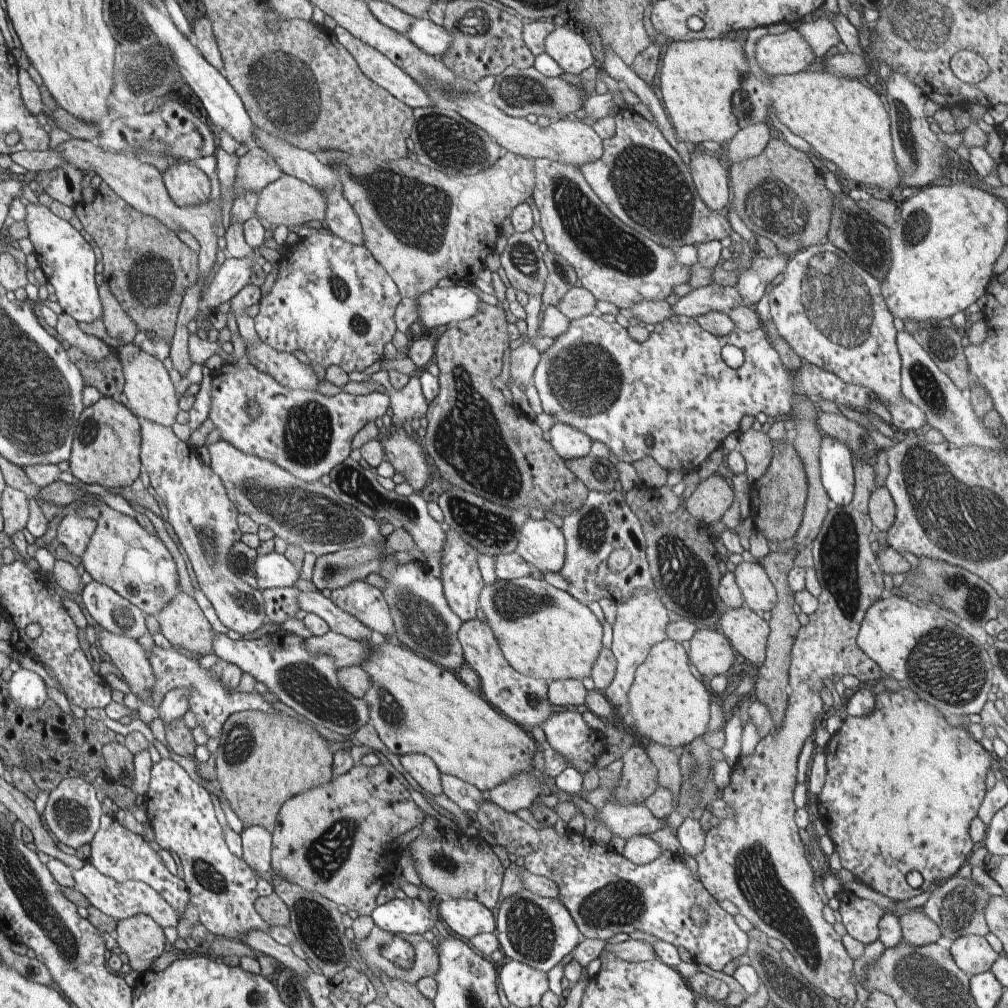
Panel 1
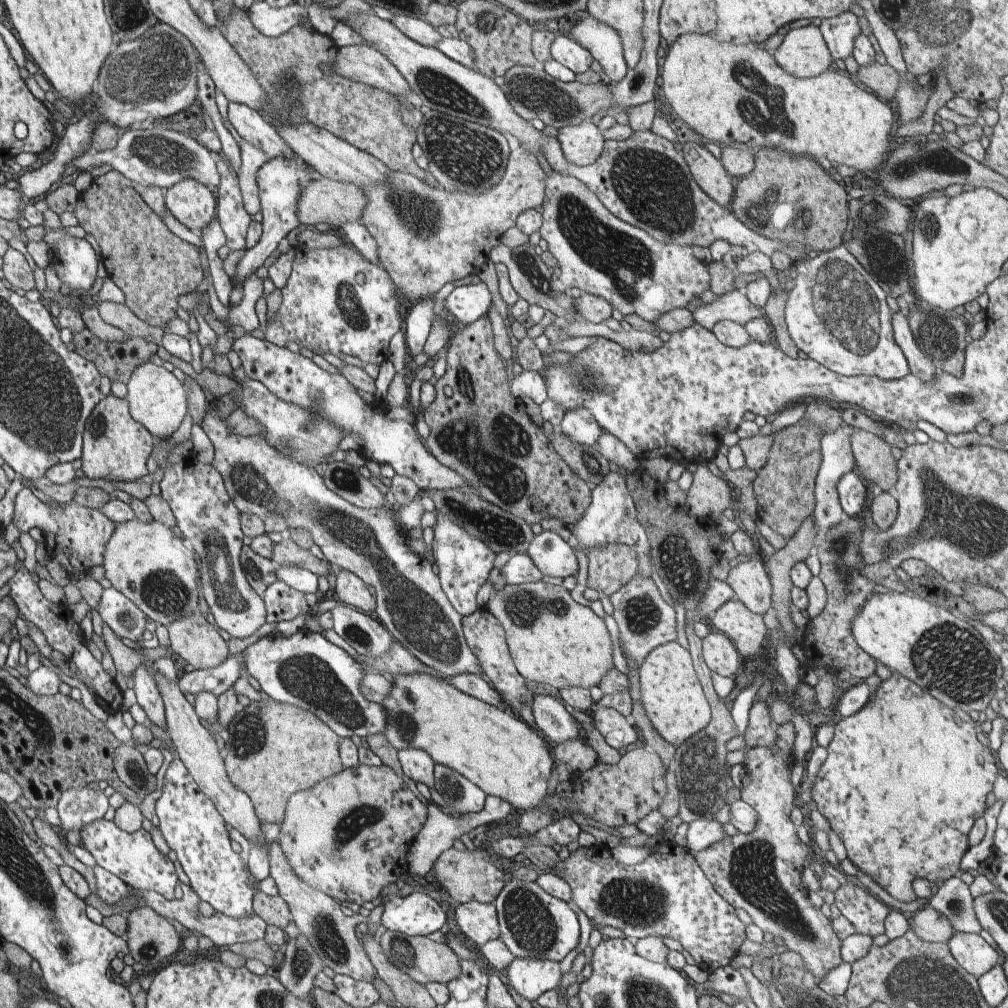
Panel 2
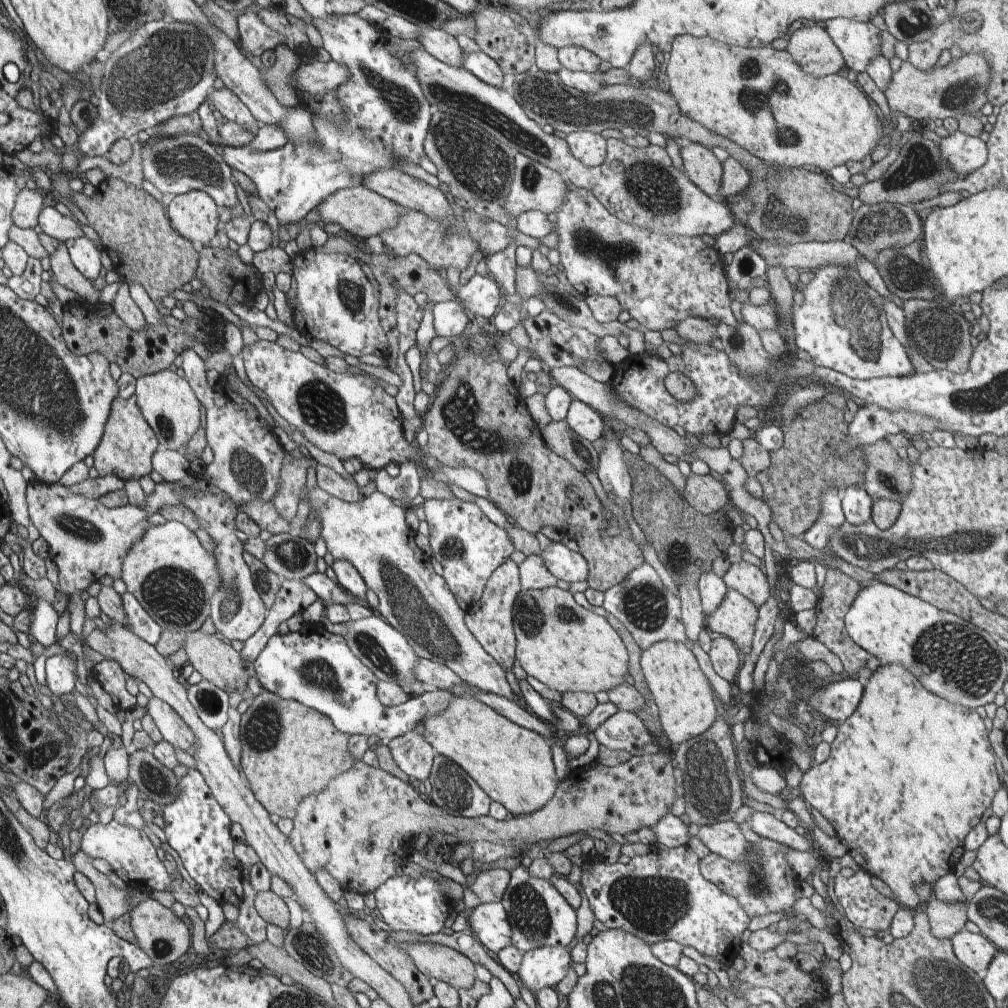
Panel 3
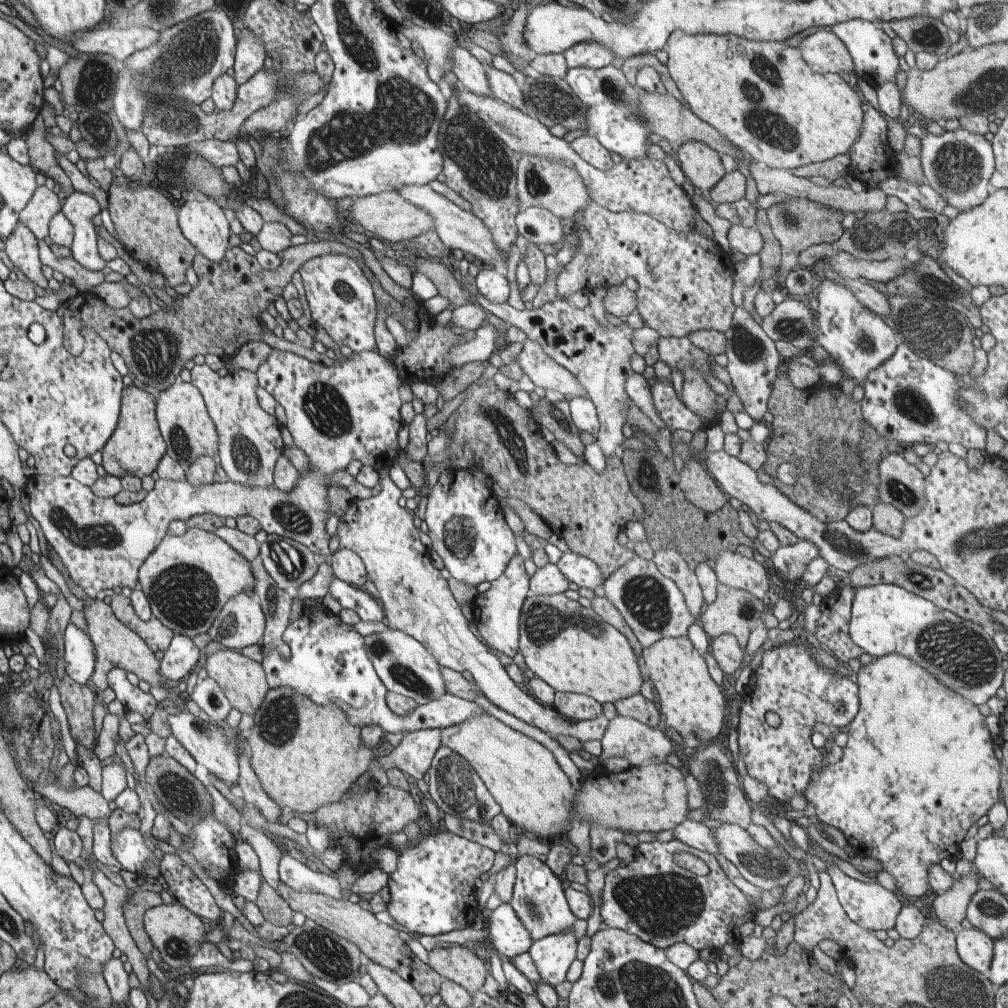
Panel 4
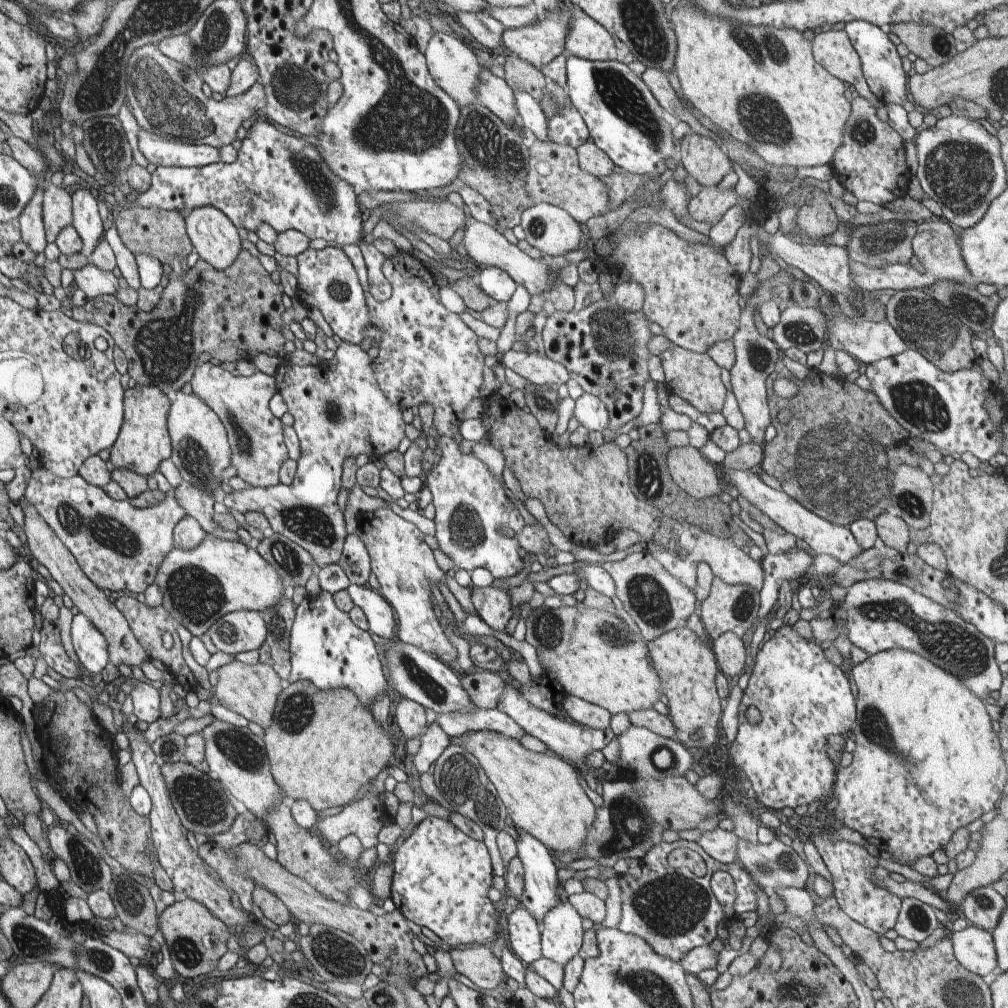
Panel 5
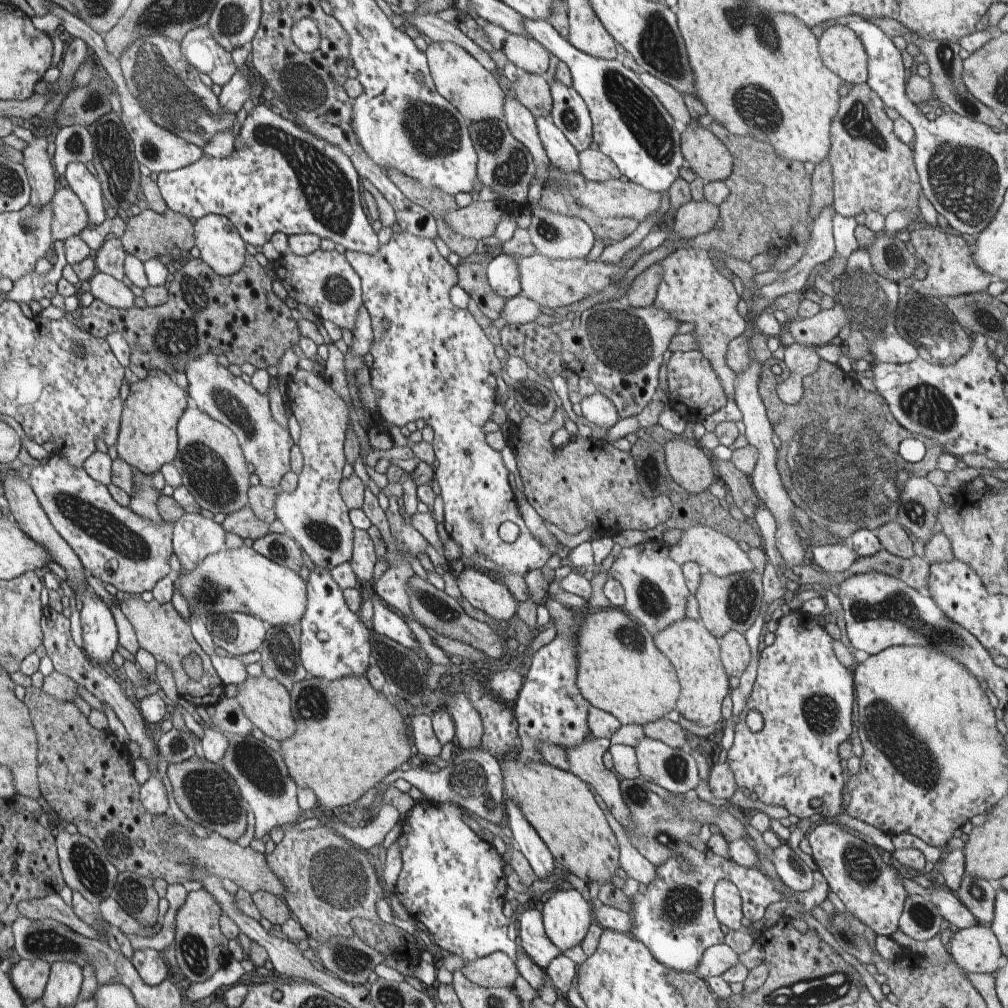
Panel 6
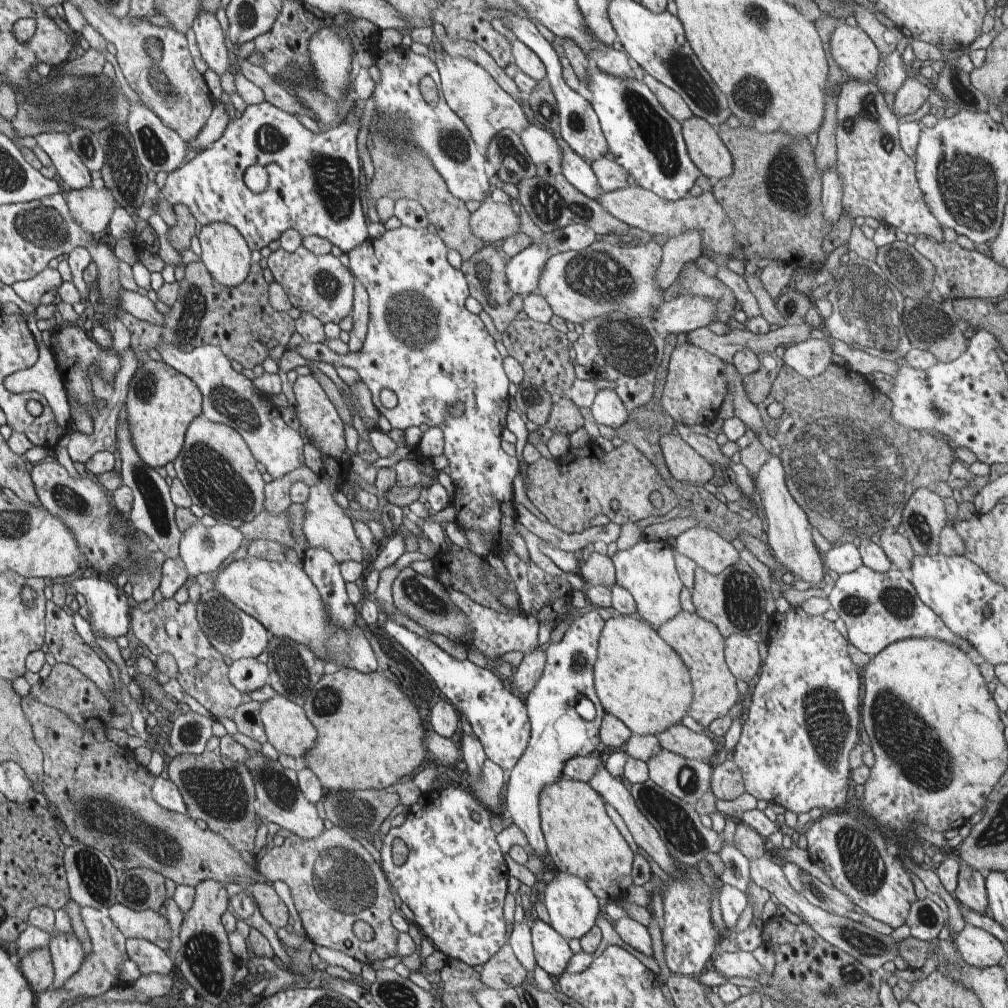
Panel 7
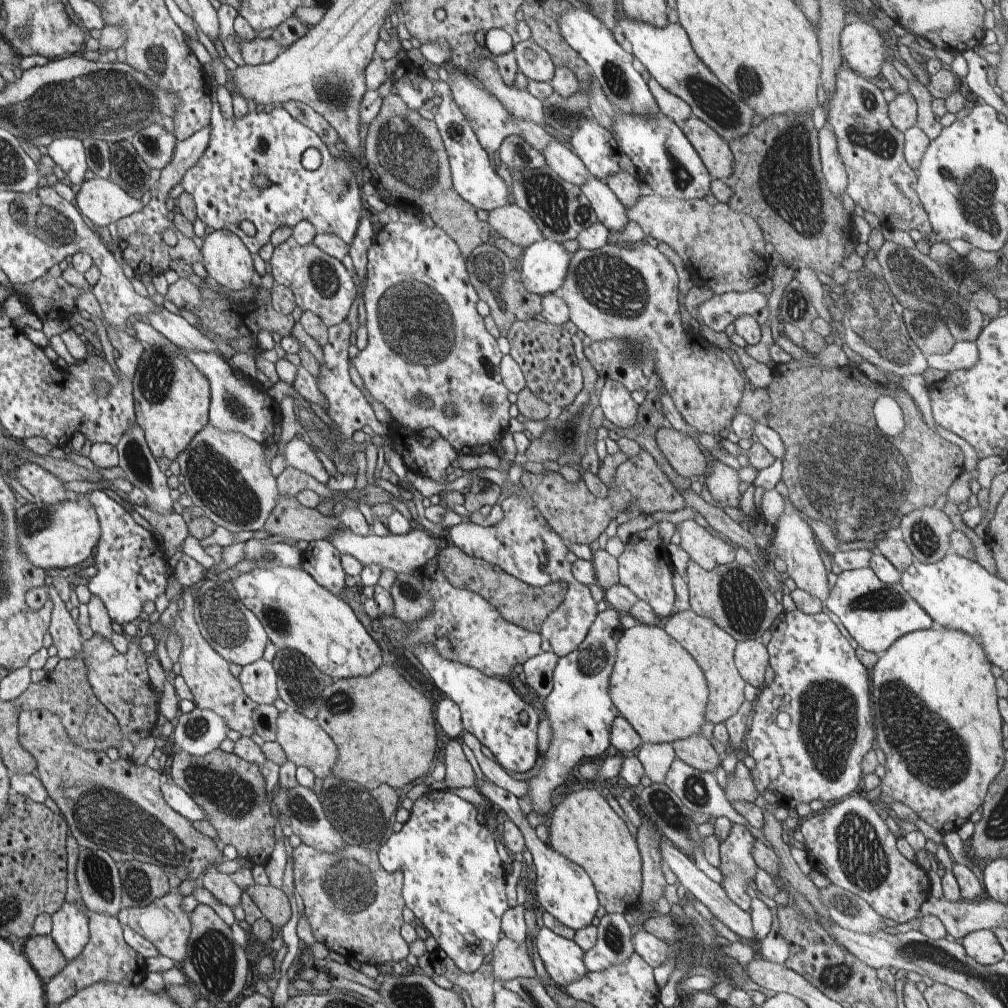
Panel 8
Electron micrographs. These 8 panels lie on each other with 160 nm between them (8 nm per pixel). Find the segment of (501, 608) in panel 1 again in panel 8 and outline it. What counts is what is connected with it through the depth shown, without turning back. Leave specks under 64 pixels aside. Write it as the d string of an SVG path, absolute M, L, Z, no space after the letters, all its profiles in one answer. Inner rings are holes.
M638 623L634 628L624 629L618 635L615 668L611 675L611 699L618 712L641 736L643 743L675 743L696 735L703 736L709 686L696 659L664 629Z

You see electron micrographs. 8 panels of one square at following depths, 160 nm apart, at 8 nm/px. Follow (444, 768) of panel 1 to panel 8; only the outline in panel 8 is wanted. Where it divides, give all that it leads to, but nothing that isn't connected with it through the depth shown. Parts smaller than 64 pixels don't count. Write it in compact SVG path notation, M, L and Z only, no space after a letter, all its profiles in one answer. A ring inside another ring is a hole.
M586 788L570 793L558 806L549 813L548 830L550 846L564 855L573 863L579 864L593 880L599 903L604 906L607 913L630 912L639 906L641 884L643 883L643 860L639 851L637 840L628 831L626 822L616 814L606 801L605 793L598 788Z

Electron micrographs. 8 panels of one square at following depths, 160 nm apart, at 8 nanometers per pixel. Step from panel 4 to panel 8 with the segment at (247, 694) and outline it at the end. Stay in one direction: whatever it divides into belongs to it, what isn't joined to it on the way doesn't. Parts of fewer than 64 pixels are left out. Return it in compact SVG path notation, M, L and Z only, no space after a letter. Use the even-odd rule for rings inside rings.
M292 710L281 712L277 718L276 741L284 749L288 760L297 767L309 768L316 778L325 779L333 774L333 767L339 760L339 748L318 721Z

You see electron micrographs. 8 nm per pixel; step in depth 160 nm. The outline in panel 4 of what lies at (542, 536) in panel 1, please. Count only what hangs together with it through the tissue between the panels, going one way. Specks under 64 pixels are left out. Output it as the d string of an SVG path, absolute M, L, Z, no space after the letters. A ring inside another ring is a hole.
M574 552L564 553L557 566L569 582L574 582L580 588L594 591L596 586L603 586L605 582L600 568L592 560Z

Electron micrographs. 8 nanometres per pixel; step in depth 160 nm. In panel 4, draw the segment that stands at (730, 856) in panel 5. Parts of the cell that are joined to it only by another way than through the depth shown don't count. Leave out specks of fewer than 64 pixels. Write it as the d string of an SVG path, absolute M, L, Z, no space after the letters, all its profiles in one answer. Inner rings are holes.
M684 820L680 822L673 832L674 839L678 842L710 855L719 854L716 840L714 840L714 829L704 826L701 822Z

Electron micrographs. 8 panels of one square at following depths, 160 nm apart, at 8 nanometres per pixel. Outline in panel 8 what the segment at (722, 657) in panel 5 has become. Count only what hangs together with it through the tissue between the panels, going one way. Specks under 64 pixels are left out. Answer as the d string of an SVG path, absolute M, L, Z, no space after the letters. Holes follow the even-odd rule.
M759 639L745 640L737 643L734 656L735 665L742 678L754 688L764 688L764 676L769 666L767 646Z

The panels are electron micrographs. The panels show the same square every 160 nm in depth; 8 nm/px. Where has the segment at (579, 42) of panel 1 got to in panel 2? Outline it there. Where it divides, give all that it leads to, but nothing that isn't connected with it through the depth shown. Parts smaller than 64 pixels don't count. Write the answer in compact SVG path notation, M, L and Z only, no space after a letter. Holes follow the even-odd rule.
M566 36L556 37L550 50L552 59L563 64L575 74L586 72L594 60L586 48Z

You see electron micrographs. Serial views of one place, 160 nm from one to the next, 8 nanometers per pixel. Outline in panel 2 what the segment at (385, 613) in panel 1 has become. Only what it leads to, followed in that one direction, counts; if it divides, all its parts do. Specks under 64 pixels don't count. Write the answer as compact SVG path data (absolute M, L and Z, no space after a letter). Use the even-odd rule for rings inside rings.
M340 569L336 572L336 576L335 592L340 602L374 615L377 598L370 594L368 585L358 575L346 569Z

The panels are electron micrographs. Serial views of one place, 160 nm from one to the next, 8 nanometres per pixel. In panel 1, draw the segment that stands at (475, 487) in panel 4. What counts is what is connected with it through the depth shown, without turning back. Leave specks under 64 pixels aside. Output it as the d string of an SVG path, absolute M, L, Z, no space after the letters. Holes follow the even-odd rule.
M454 530L446 532L446 542L442 548L442 577L439 579L443 585L443 592L450 609L460 618L462 623L470 622L477 618L479 609L479 595L484 587L480 570L478 569L478 550L472 548L462 536Z

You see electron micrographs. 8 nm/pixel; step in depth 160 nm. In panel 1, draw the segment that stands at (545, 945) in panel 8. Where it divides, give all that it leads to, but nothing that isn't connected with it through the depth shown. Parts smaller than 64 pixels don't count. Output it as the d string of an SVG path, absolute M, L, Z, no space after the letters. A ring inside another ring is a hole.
M450 899L436 903L440 920L466 940L496 930L495 912L476 900Z

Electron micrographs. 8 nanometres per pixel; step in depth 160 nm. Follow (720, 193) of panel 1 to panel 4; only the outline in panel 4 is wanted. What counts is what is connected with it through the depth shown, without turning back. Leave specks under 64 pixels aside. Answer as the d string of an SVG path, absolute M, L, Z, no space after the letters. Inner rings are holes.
M686 142L673 155L699 193L709 192L726 174L721 156L702 142Z

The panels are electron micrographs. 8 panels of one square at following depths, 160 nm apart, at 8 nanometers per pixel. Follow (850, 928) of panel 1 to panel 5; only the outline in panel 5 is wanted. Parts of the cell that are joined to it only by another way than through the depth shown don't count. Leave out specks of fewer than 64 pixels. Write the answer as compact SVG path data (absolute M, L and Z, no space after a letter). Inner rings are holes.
M816 826L811 834L824 865L828 868L834 884L834 897L839 908L855 922L862 924L878 935L884 935L888 930L895 929L901 908L901 899L876 886L877 853L867 845L852 844L848 840L834 840L830 833L821 834Z

